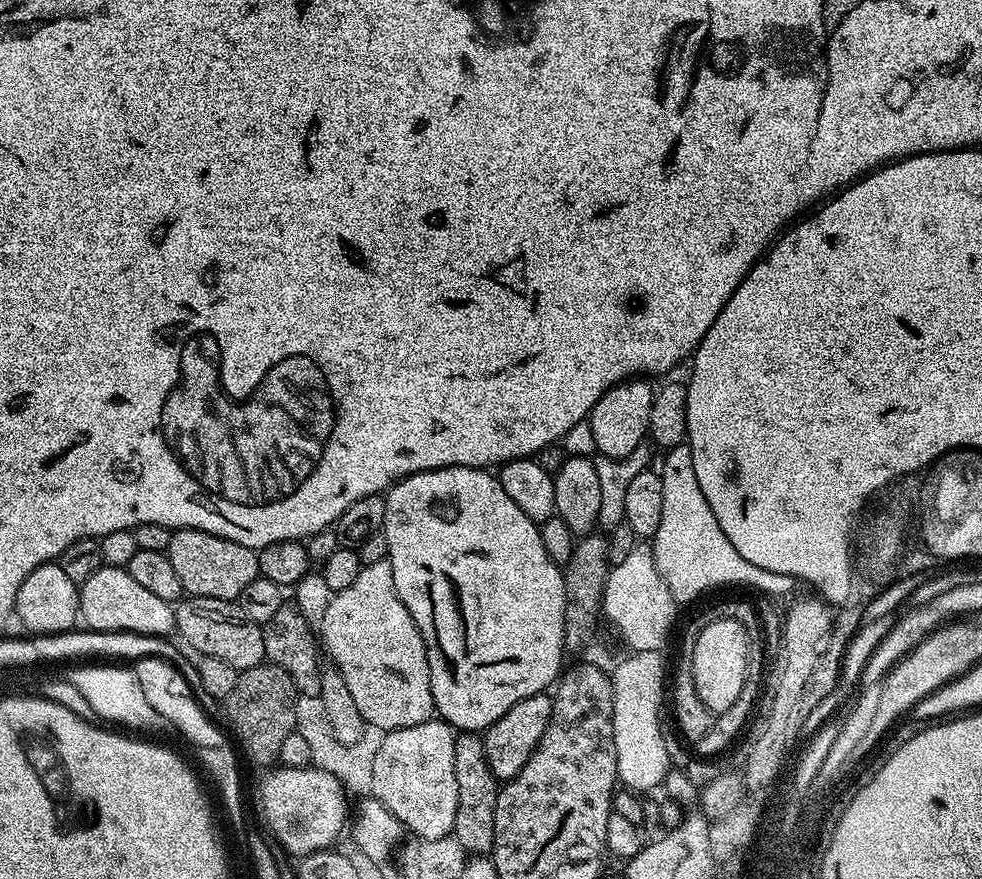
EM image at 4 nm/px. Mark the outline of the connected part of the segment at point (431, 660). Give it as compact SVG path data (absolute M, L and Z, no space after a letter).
M435 468L429 472L416 472L404 480L397 480L384 496L386 518L382 529L388 543L388 558L394 570L394 590L398 598L410 610L410 618L418 626L426 646L426 658L430 666L430 690L436 703L435 711L439 719L445 724L452 725L453 729L461 733L483 733L489 728L510 706L522 702L522 698L539 696L545 690L555 685L564 660L564 642L566 642L564 628L564 611L566 610L566 586L564 572L561 565L556 564L546 554L546 546L542 546L540 529L537 524L510 499L510 494L502 490L499 479L491 471L482 468Z

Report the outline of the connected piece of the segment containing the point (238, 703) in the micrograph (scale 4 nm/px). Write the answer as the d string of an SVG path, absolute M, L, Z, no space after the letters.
M265 662L237 675L234 690L230 690L230 694L222 701L222 716L223 719L228 719L227 731L230 733L231 739L238 745L244 760L246 758L252 764L273 763L272 765L279 761L282 742L286 738L286 734L290 734L296 727L294 710L297 699L298 693L290 674L286 674L286 670L282 670L274 663Z

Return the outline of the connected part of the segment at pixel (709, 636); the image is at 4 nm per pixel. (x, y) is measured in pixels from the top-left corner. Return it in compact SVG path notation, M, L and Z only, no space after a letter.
M730 618L721 620L709 619L708 625L696 636L692 644L690 655L692 657L692 677L694 686L698 690L698 698L709 708L713 714L727 710L742 694L742 686L748 677L748 666L753 641L746 634L746 626L742 622L734 622Z

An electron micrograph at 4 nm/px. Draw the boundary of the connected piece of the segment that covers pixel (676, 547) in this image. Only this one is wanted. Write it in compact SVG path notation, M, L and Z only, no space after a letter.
M687 442L667 449L663 455L664 461L660 465L658 464L658 471L662 478L662 522L658 522L658 530L655 536L651 537L650 547L654 554L654 562L658 566L658 574L662 574L662 582L666 582L666 586L670 586L670 594L676 599L677 605L684 606L691 600L698 599L703 592L708 592L711 588L720 588L723 584L745 584L746 587L757 588L758 591L765 592L768 596L786 595L794 587L792 577L774 574L770 570L762 570L762 566L754 566L754 562L746 562L746 558L742 558L742 554L738 554L738 550L734 550L734 546L730 546L730 538L726 538L726 534L722 534L722 526L718 526L718 518L714 518L714 510L710 510L710 502L706 502L706 494L702 494L702 486L698 486L698 477L694 474L694 454Z

